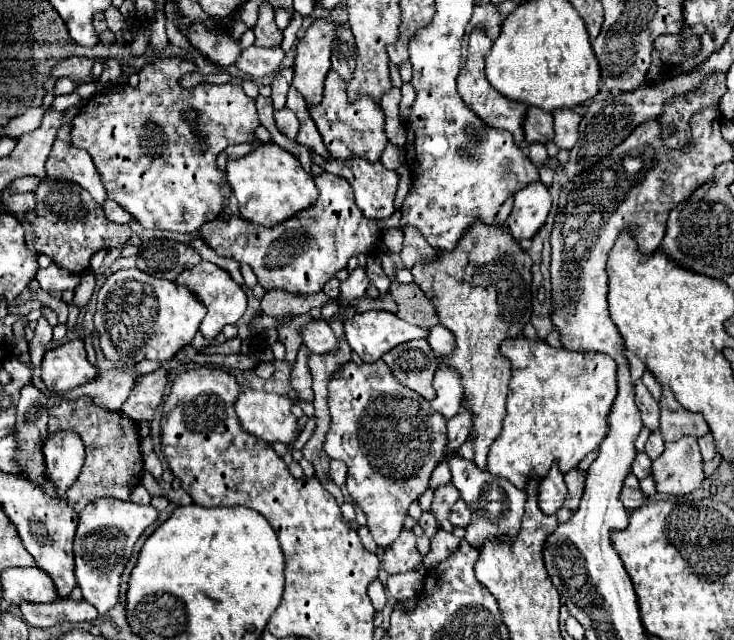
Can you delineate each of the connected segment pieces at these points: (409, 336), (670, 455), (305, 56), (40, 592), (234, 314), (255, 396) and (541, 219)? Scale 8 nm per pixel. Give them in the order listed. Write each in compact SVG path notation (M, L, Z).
M365 311L365 313L357 313L355 317L345 321L345 339L347 339L349 347L365 363L375 363L383 353L387 353L395 345L401 345L401 343L407 343L413 339L421 339L421 337L425 339L427 333L429 333L427 329L421 329L407 321L401 321L395 313L389 313L389 311Z
M685 435L679 441L665 443L665 451L653 461L657 491L667 495L685 495L703 481L703 459L697 439Z
M315 19L315 23L305 31L297 45L295 55L295 77L293 85L301 91L309 105L321 101L323 81L331 69L331 49L337 39L337 21Z
M39 567L29 569L9 569L1 575L3 599L19 605L23 599L31 603L51 603L57 601L57 587L53 579Z
M201 261L199 265L195 265L191 269L185 269L177 277L177 283L179 285L187 285L189 289L193 289L195 295L205 303L207 315L201 321L199 329L201 329L201 333L207 339L213 339L225 325L235 325L239 321L239 317L245 313L245 307L247 307L247 295L245 295L245 291L231 279L231 275L225 269L221 269L215 263Z
M241 389L241 395L235 403L237 417L243 425L243 429L267 443L277 443L281 441L283 445L293 445L293 441L299 435L299 419L291 413L291 407L299 403L297 397L289 395L277 395L277 393L265 393L265 391L253 391L253 389Z
M541 181L529 183L515 193L515 205L511 215L507 217L507 229L517 241L529 239L545 223L549 211L551 211L549 187L543 185Z

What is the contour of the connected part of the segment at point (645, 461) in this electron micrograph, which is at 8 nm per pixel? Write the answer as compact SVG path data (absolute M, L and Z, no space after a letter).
M637 453L635 455L635 461L631 465L631 473L637 477L637 479L643 479L651 473L651 459L647 457L647 453Z

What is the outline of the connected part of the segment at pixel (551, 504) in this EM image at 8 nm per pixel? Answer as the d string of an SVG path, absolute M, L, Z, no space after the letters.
M553 463L549 473L543 477L539 485L539 507L545 515L555 515L555 511L563 505L563 499L567 495L567 487L563 481L563 473L559 471L559 465Z

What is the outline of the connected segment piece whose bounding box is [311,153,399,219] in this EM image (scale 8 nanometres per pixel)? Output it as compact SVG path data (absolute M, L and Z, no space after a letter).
M313 153L311 155L313 163L321 165L325 171L329 173L335 173L335 175L341 175L345 177L353 189L355 189L355 199L357 199L357 207L361 207L361 211L365 213L365 217L373 217L373 219L387 219L393 215L395 211L395 205L393 205L393 199L395 199L395 191L397 191L397 183L399 183L399 175L395 171L389 171L381 165L381 161L367 161L363 157L353 157L353 159L323 159L321 155Z

